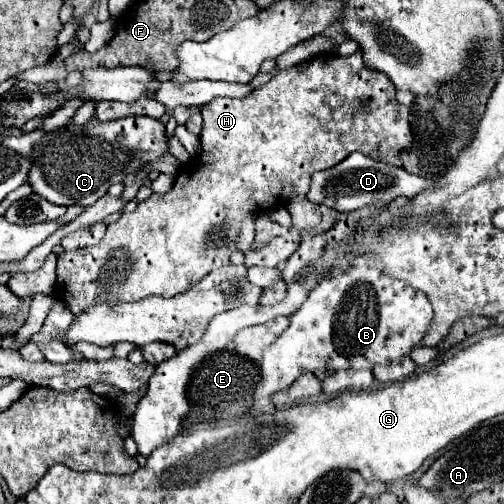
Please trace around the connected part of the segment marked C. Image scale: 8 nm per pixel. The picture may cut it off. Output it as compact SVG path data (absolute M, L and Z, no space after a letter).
M131 116L113 122L91 118L85 126L69 122L65 128L45 134L33 152L29 184L53 204L91 206L107 194L111 184L137 174L147 164L169 154L169 136L161 120L149 116Z

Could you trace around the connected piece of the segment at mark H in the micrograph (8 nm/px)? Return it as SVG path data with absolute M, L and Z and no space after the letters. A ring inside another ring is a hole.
M361 50L351 56L327 54L305 60L279 72L245 100L217 98L201 110L203 130L199 140L203 152L193 156L193 162L187 162L187 166L181 166L173 188L167 194L151 194L133 212L121 214L117 222L107 226L97 246L59 256L55 294L59 294L73 316L83 312L85 306L99 302L137 302L151 294L177 296L185 292L193 282L229 264L229 256L237 250L237 236L245 218L241 214L259 214L283 206L277 202L289 200L293 194L305 196L313 172L333 168L355 150L373 160L393 162L399 152L413 146L409 108L397 104L395 86L383 72L365 66Z

